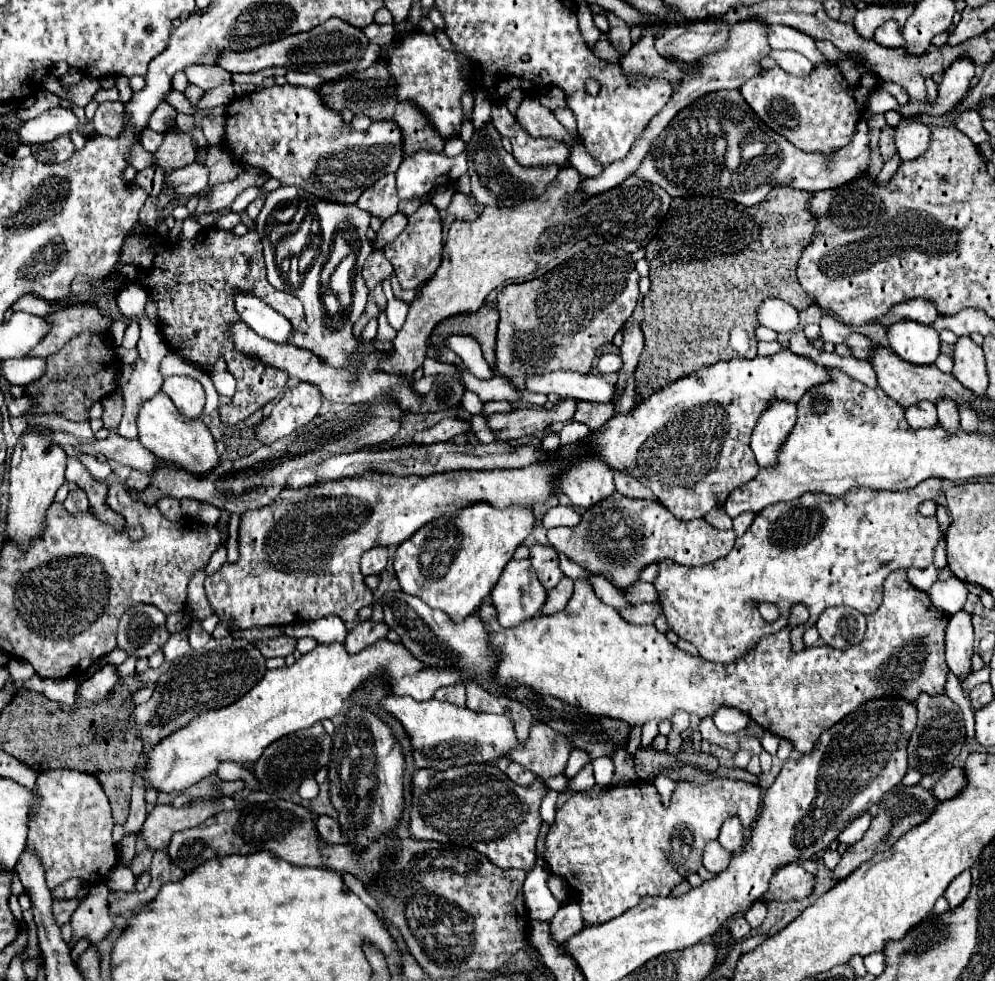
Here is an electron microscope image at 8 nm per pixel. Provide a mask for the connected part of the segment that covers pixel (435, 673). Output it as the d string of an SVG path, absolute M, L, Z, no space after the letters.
M387 638L353 656L345 652L343 644L317 644L315 650L301 656L293 666L267 670L265 678L237 702L221 710L207 710L181 730L169 734L169 738L149 746L141 762L141 780L159 792L183 792L199 780L215 774L219 762L255 762L261 758L265 746L277 738L337 716L343 700L377 672L385 672L389 676L393 696L411 696L419 702L431 700L435 690L441 686L457 682L469 684L469 680L465 680L457 670L425 666L409 650L405 650L405 646L389 642Z

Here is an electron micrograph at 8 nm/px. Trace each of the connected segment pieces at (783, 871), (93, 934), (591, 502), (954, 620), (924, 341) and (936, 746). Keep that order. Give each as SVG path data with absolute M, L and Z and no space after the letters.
M785 864L777 868L777 874L769 880L769 890L761 896L763 902L787 902L803 900L815 890L815 876L799 864Z
M105 883L91 886L89 902L83 900L70 919L73 945L85 936L89 936L91 944L97 944L99 940L103 940L109 934L109 930L113 928L113 920L111 920L109 912L105 910L105 904L109 904L107 902L109 892Z
M579 458L569 466L565 478L561 478L557 486L575 506L581 508L595 506L615 492L613 472L599 458Z
M957 612L949 618L947 626L947 666L957 678L965 678L971 672L971 656L973 656L973 626L971 616L967 612Z
M897 322L887 328L887 338L891 350L915 366L935 364L941 354L939 334L931 326L921 326L919 322Z
M921 694L917 700L917 728L913 730L911 738L909 738L909 768L921 772L923 776L927 774L935 774L935 772L943 772L947 770L953 760L959 756L963 744L965 744L965 722L963 722L963 714L959 710L959 706L955 702L949 700L949 696L935 696L931 698L929 694Z

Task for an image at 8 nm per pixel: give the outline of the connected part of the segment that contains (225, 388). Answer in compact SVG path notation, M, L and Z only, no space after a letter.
M223 354L218 357L217 364L215 364L215 372L209 374L213 385L220 395L232 398L236 392L236 380L225 370L225 360Z

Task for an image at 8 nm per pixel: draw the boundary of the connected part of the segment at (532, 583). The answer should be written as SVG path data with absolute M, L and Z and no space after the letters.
M511 560L505 566L499 582L493 586L491 596L489 596L489 602L493 604L493 608L497 612L497 620L503 628L513 628L529 618L535 618L537 612L541 610L541 606L545 604L545 600L547 600L547 590L541 586L529 560Z

